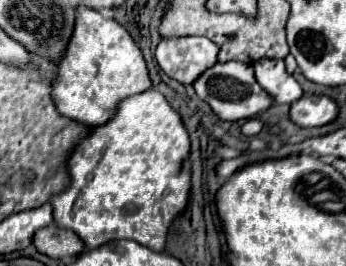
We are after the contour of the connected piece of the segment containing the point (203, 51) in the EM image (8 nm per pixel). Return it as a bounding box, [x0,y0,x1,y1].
[155,37,219,85]

